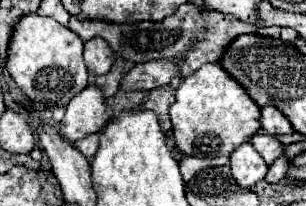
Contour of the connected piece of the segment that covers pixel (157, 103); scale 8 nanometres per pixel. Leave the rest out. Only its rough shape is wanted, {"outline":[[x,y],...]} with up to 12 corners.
{"outline":[[172,86],[150,90],[142,108],[154,110],[162,130],[170,130]]}

